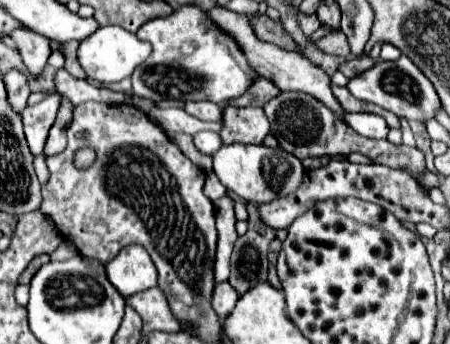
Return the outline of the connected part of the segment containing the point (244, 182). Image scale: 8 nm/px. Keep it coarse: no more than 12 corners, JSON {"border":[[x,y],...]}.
{"border":[[227,144],[213,172],[265,204],[293,192],[301,160],[263,144]]}

